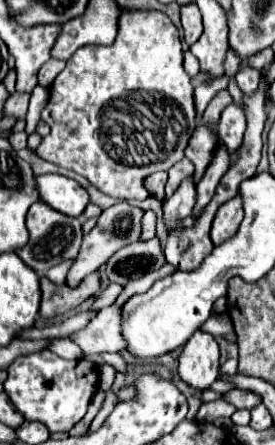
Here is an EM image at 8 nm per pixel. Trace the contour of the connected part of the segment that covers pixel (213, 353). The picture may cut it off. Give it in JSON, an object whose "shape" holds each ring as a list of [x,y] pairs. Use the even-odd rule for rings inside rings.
{"shape":[[[196,331],[178,357],[178,377],[192,389],[206,391],[218,379],[218,343],[212,335]]]}

